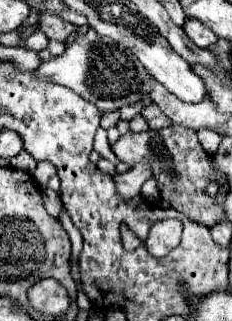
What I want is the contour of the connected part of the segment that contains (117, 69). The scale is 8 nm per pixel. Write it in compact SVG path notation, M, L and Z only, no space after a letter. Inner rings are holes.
M92 27L82 39L68 41L66 51L60 57L42 61L40 67L34 71L34 75L42 81L60 83L72 89L74 93L82 95L86 101L94 103L102 113L138 103L148 95L148 89L150 89L150 75L142 67L142 63L136 59L136 55L122 45L100 39ZM136 75L138 75L138 85L134 85Z

